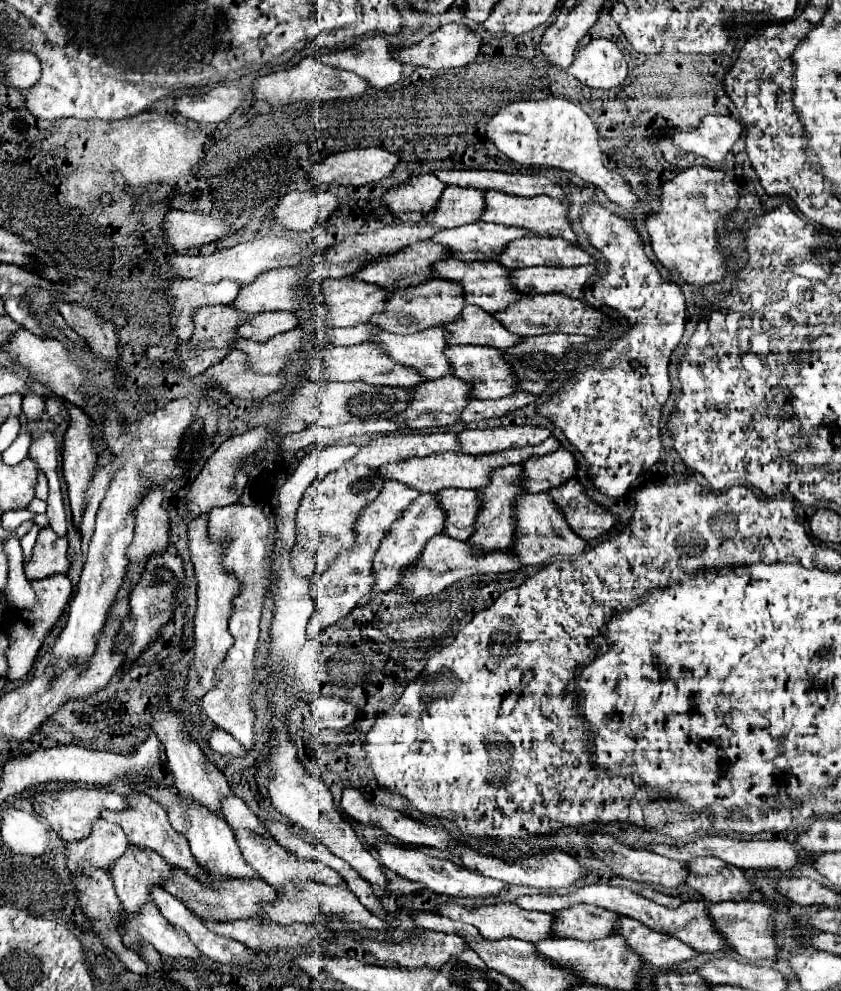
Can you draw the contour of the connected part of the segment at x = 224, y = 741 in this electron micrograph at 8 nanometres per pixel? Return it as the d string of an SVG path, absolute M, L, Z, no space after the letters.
M215 728L215 732L211 734L211 740L209 740L209 746L213 752L225 756L235 756L235 758L241 758L245 756L245 748L231 736L227 736L227 732L221 732L221 728Z

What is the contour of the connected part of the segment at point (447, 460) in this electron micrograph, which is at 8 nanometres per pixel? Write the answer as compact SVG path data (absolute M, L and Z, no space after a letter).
M551 436L539 446L527 446L527 448L511 448L503 452L493 452L493 454L465 454L465 452L437 452L425 458L411 458L409 462L403 464L387 464L381 466L379 472L385 478L399 480L405 484L411 484L419 492L439 492L443 488L465 488L465 490L479 490L487 488L491 484L491 472L501 466L511 466L511 464L521 464L533 456L545 456L547 452L555 452L561 446L561 442Z

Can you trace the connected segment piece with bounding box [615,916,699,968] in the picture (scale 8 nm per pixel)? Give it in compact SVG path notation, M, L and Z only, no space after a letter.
M619 918L619 928L615 928L615 934L623 934L623 938L629 942L639 956L645 958L645 962L653 968L665 968L665 966L679 966L691 958L697 958L699 952L691 946L683 944L679 938L667 936L663 932L655 932L637 920L631 918Z

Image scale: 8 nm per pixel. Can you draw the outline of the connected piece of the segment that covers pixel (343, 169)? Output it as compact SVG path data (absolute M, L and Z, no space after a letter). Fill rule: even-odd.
M355 148L331 154L311 170L313 184L363 186L393 174L401 158L383 148Z

